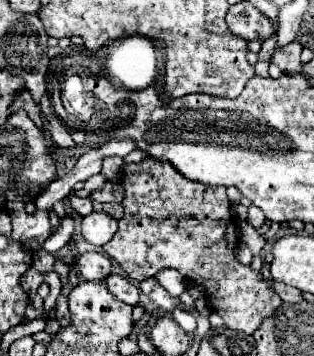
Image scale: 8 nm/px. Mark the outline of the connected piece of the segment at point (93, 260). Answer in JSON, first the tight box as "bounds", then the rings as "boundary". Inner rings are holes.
{"bounds":[70,253,112,281],"boundary":[[[82,253],[76,255],[70,263],[86,281],[102,281],[112,267],[112,261],[104,253]]]}

